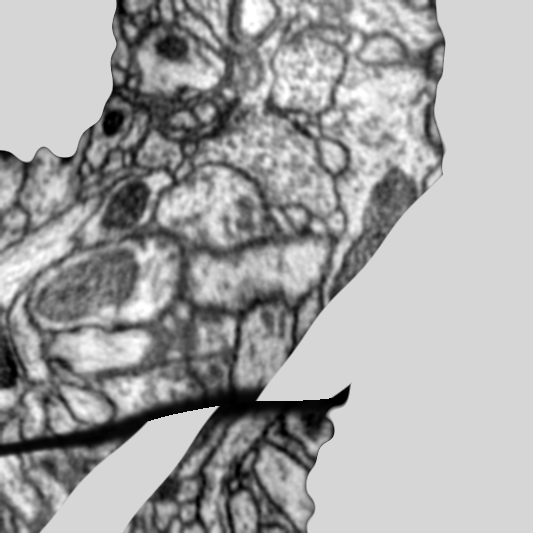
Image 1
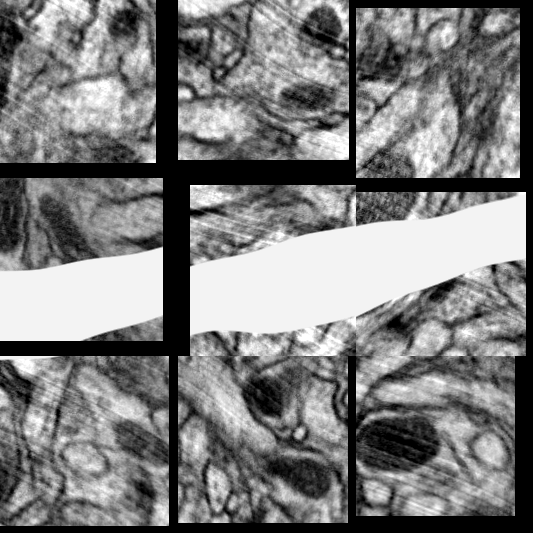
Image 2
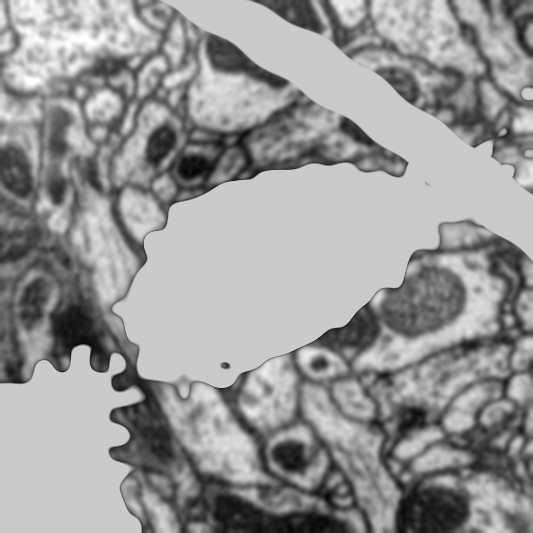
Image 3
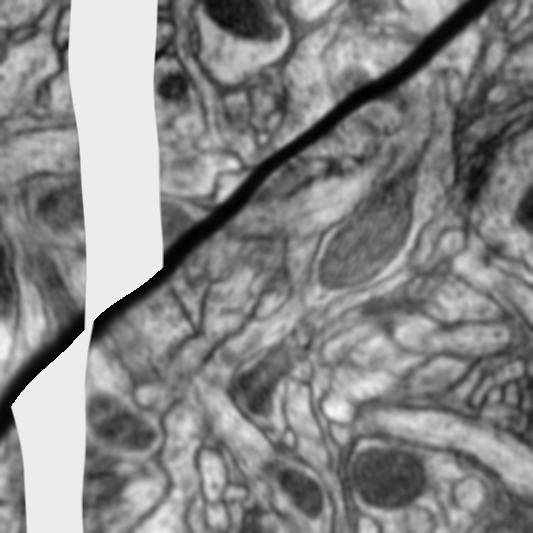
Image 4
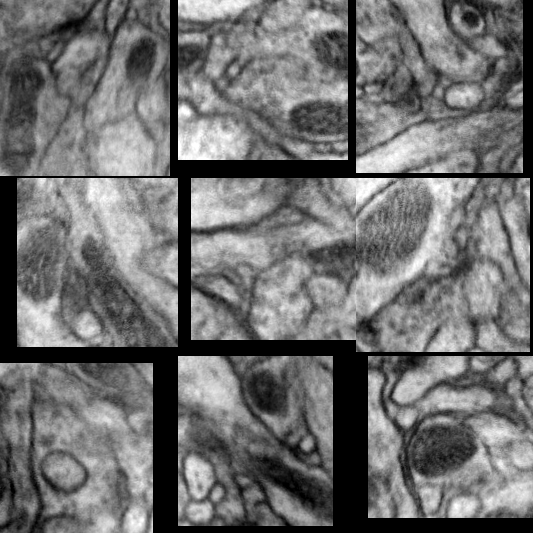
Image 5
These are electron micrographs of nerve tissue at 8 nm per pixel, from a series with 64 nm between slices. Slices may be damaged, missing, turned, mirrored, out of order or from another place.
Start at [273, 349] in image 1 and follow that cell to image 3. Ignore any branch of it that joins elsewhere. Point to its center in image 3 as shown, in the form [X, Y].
[267, 398]

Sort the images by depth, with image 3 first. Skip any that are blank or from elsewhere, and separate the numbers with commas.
3, 5, 2, 4, 1

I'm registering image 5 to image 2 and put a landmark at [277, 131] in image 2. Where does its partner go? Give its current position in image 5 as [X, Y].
[284, 155]

